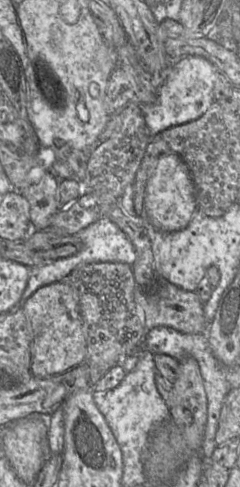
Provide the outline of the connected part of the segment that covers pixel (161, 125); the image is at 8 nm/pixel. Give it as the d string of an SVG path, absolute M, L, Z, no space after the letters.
M184 56L173 60L158 85L157 98L151 104L140 104L151 136L204 115L215 102L213 86L218 69L201 56Z

